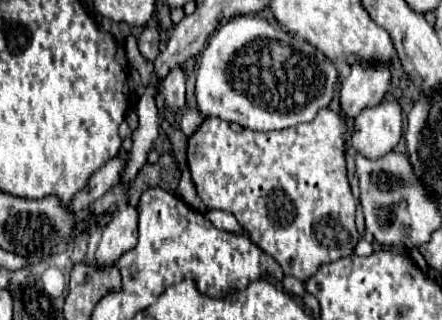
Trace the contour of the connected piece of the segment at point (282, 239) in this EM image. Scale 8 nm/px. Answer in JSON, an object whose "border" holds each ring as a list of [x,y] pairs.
{"border":[[[324,108],[316,120],[296,124],[280,132],[234,132],[228,122],[220,118],[204,118],[202,126],[188,140],[188,168],[196,184],[196,192],[208,210],[224,210],[236,216],[240,226],[248,232],[254,244],[270,254],[284,270],[298,280],[312,278],[320,266],[350,256],[360,240],[354,224],[356,200],[350,192],[346,176],[346,118]]]}

